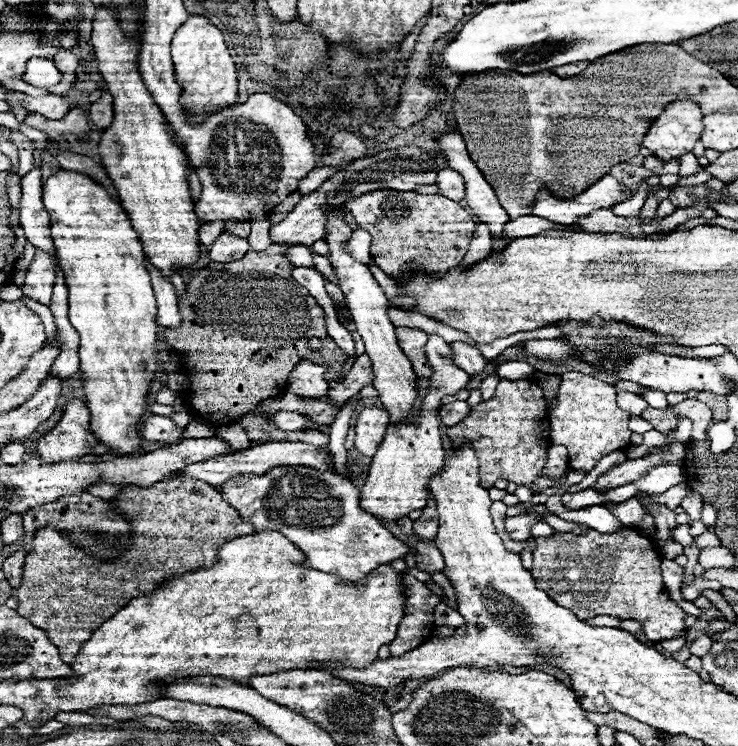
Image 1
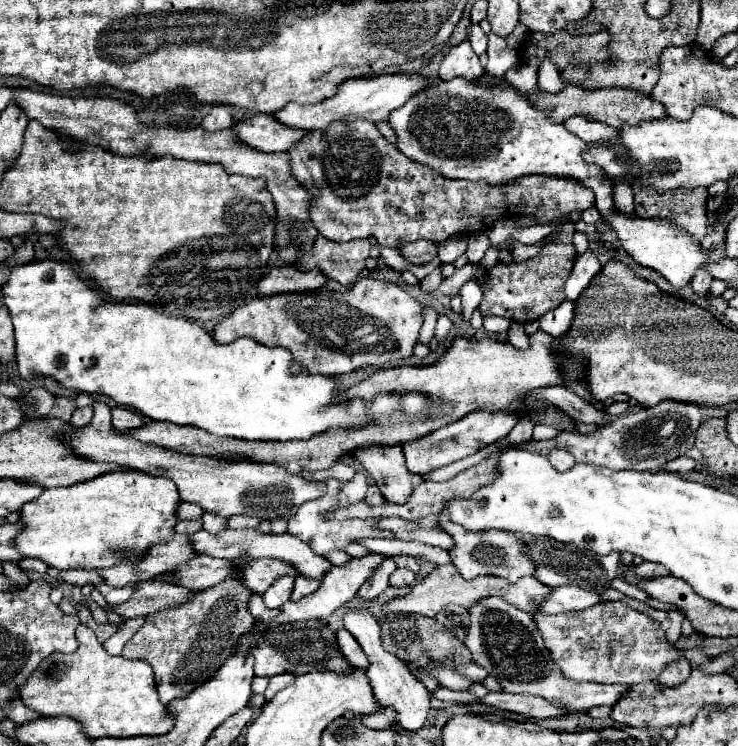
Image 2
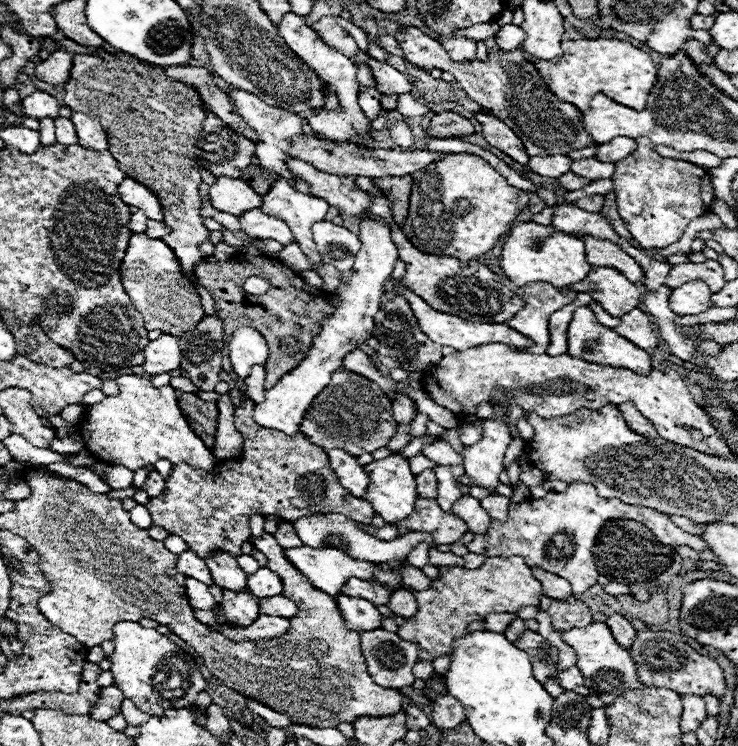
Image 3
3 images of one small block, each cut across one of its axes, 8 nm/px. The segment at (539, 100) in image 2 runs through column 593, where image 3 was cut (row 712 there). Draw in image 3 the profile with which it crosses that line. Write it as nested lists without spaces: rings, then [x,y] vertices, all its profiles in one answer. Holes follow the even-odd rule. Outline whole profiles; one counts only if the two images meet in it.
[[[106,686],[100,690],[100,698],[98,702],[92,706],[90,716],[94,716],[94,720],[108,720],[112,716],[116,716],[120,712],[120,704],[122,704],[122,692],[116,686]]]

